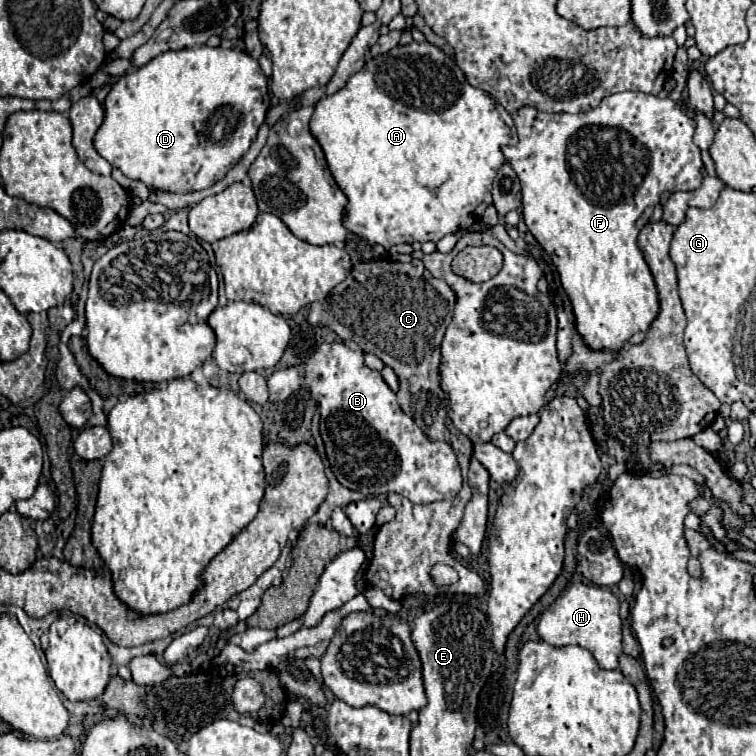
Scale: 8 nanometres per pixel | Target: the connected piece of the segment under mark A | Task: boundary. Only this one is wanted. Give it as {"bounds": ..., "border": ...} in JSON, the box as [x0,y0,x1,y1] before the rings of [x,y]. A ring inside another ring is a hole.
{"bounds":[309,42,519,250],"border":[[[411,42],[381,62],[385,64],[369,62],[337,94],[321,98],[309,122],[337,186],[349,198],[345,226],[367,244],[381,244],[385,250],[401,242],[423,244],[439,242],[447,234],[461,236],[491,204],[491,182],[505,164],[501,146],[519,138],[499,118],[491,96],[469,86],[463,70],[441,48]]]}

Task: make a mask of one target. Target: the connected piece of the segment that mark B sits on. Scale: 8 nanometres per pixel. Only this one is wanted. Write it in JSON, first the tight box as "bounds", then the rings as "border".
{"bounds":[267,342,461,504],"border":[[[323,342],[317,346],[317,350],[311,354],[311,358],[299,366],[291,366],[285,370],[275,370],[267,378],[269,386],[269,400],[279,402],[287,400],[293,392],[307,388],[311,392],[311,398],[321,408],[321,422],[319,432],[325,444],[327,460],[331,464],[331,470],[341,486],[349,490],[363,490],[367,494],[387,494],[397,492],[405,498],[409,498],[415,504],[429,504],[437,500],[451,500],[461,490],[461,468],[457,464],[455,450],[447,442],[435,442],[419,430],[419,426],[413,422],[411,416],[407,416],[397,402],[395,392],[383,382],[383,376],[363,362],[361,350],[351,350],[343,342]]]}

